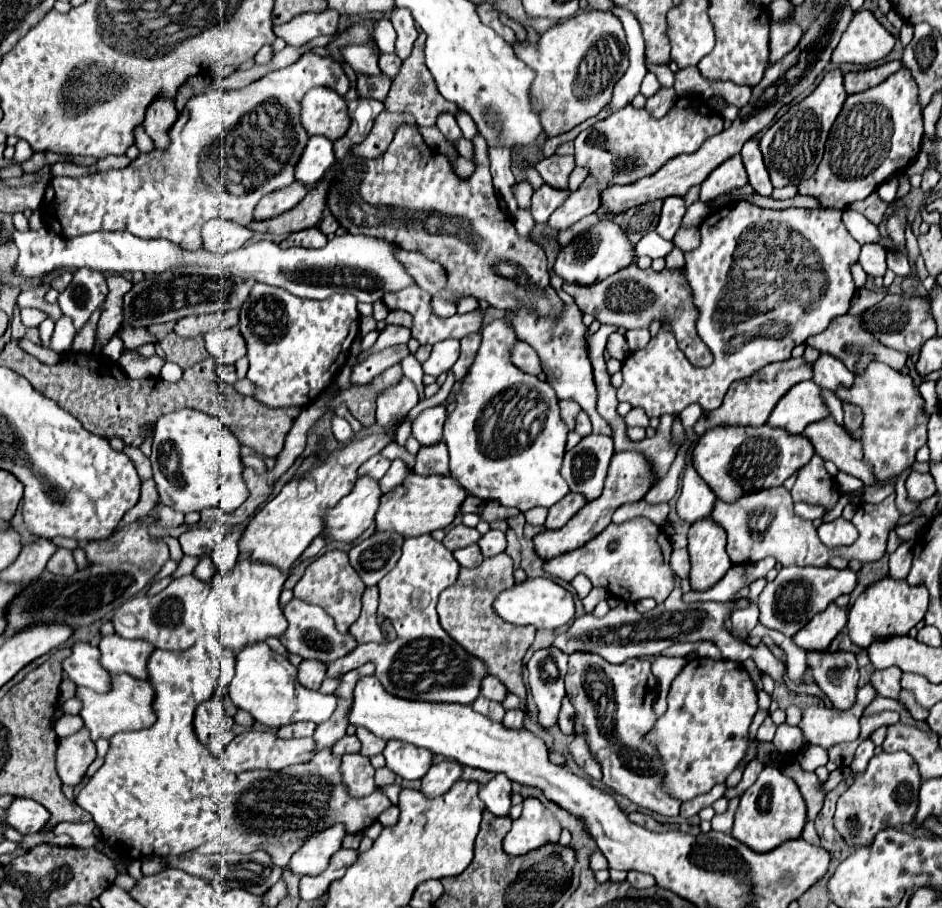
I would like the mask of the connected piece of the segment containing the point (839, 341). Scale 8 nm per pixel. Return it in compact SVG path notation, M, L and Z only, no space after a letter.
M851 315L837 317L835 321L831 321L829 329L825 329L823 333L819 333L819 335L815 335L815 337L809 337L809 339L807 339L807 345L815 347L817 351L831 353L833 357L841 359L841 361L845 363L845 367L851 369L851 371L863 371L863 367L865 367L867 361L871 361L871 359L885 361L885 363L889 363L893 369L903 369L905 359L907 359L905 353L887 349L887 347L883 347L881 343L877 343L877 341L861 327L861 317L859 317L859 315L855 315L855 317L851 317Z

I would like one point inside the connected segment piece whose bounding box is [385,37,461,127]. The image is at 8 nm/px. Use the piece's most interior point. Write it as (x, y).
(414, 91)

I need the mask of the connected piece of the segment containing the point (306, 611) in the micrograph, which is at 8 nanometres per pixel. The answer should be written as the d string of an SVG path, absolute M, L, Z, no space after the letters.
M293 597L287 605L285 605L285 617L289 621L289 627L281 639L281 643L295 655L301 655L303 659L319 659L323 663L331 663L343 655L347 655L351 649L357 647L357 641L351 635L341 635L335 629L335 623L331 621L331 617L319 609L317 605L299 601L297 597Z

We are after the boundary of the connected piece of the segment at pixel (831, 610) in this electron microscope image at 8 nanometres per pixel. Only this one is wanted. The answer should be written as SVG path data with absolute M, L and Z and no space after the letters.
M831 603L823 613L815 615L799 633L795 633L793 641L803 651L823 651L837 637L837 633L847 625L847 611Z

